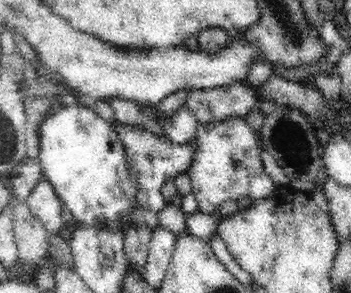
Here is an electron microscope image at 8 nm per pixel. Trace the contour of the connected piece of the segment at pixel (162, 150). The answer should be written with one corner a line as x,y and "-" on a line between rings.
117,121
112,124
123,143
126,157
129,157
130,173
133,173
133,177
137,177
138,199
141,207
156,212
164,209
168,203
161,192
162,183
168,177
175,178
179,173
187,171
196,153
197,143
195,140
184,144
164,142
164,138
158,138
144,128
122,125

